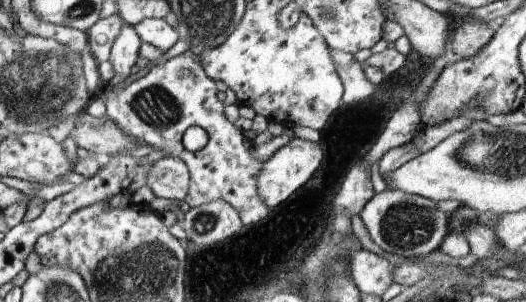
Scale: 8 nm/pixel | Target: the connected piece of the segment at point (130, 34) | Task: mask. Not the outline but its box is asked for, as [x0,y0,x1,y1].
[108,22,142,79]

